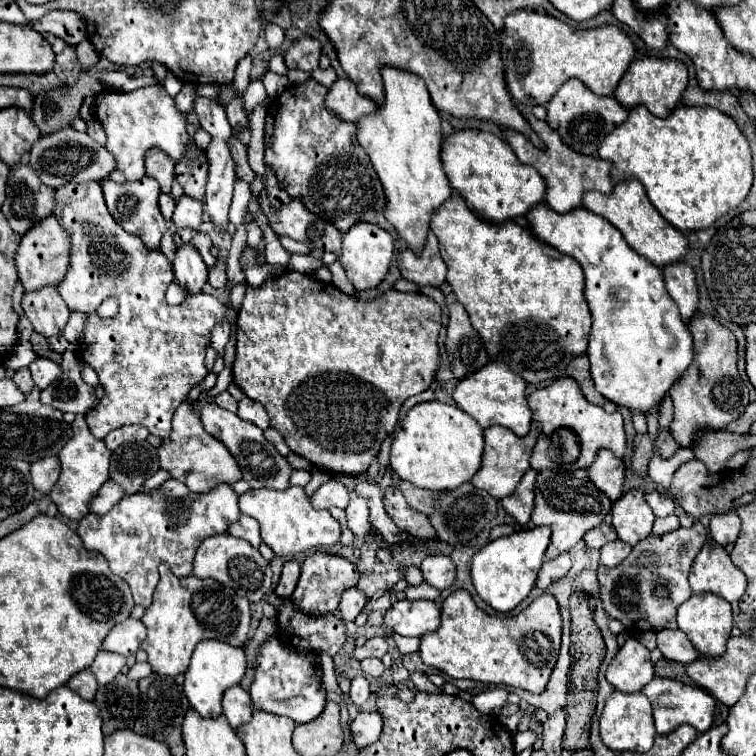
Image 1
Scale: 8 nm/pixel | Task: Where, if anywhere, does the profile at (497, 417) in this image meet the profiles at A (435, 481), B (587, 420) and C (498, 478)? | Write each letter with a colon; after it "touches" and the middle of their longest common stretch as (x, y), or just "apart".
A: touches (470, 416)
B: touches (530, 407)
C: touches (511, 430)

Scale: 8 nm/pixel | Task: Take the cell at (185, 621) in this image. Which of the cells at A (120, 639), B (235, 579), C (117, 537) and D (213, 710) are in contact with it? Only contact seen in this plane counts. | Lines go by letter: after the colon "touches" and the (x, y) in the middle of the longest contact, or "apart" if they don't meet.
A: touches (145, 632)
B: touches (222, 585)
C: touches (159, 578)
D: touches (210, 638)

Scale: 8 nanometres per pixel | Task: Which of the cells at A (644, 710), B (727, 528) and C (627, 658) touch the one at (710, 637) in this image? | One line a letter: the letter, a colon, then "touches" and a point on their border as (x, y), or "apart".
A: apart
B: apart
C: apart

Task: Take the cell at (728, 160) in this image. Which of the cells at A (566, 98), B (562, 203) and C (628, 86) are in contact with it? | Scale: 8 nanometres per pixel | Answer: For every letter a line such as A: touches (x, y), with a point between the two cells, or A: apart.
A: touches (612, 131)
B: touches (610, 169)
C: touches (653, 112)

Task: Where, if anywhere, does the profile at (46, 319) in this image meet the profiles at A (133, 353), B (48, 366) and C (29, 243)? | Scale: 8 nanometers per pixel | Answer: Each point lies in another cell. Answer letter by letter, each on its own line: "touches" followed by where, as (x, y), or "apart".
A: touches (63, 299)
B: apart
C: touches (41, 288)

